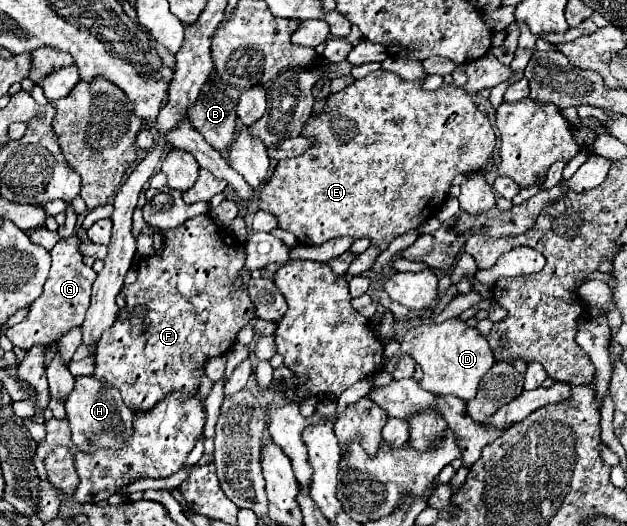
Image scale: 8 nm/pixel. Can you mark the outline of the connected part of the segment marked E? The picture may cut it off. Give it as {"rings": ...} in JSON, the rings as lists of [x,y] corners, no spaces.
{"rings":[[[376,70],[376,72],[368,74],[362,80],[354,80],[344,90],[340,90],[336,94],[330,94],[326,98],[324,112],[318,118],[310,118],[308,120],[308,124],[304,126],[302,136],[312,136],[316,140],[314,146],[308,152],[304,152],[304,154],[300,154],[296,158],[278,162],[272,178],[268,180],[268,184],[260,192],[260,208],[270,212],[270,214],[274,214],[276,220],[278,220],[278,226],[282,230],[292,232],[298,238],[298,244],[316,246],[316,244],[324,244],[324,242],[340,238],[340,236],[352,236],[354,240],[368,236],[370,244],[380,248],[382,252],[388,248],[388,244],[394,238],[398,238],[398,236],[402,236],[402,234],[406,234],[410,230],[416,230],[420,224],[424,224],[426,220],[436,216],[442,210],[442,206],[444,206],[444,202],[448,198],[448,190],[452,186],[452,180],[458,174],[478,172],[490,160],[494,144],[496,144],[496,136],[494,136],[494,130],[492,130],[488,118],[474,106],[470,94],[464,88],[458,88],[458,86],[450,84],[450,86],[442,86],[442,88],[430,92],[430,90],[422,90],[422,82],[404,82],[396,74],[390,74],[390,72],[384,72],[384,70]]]}

